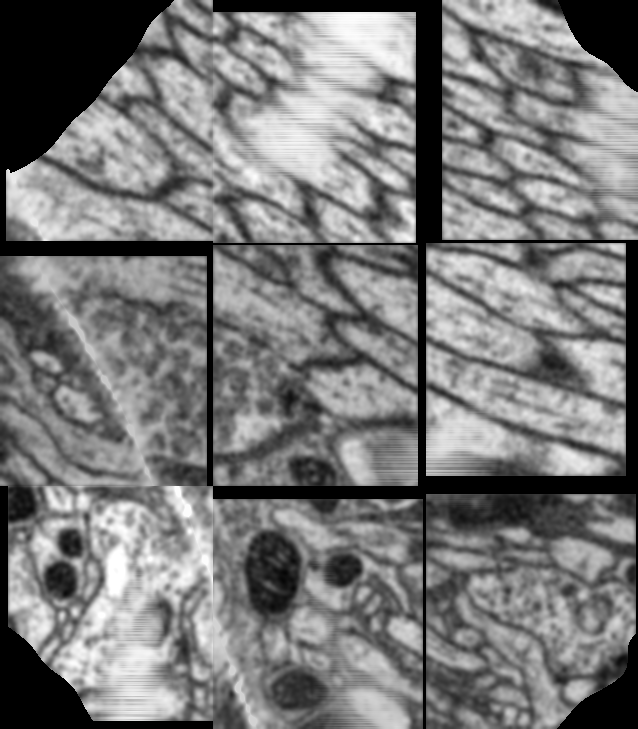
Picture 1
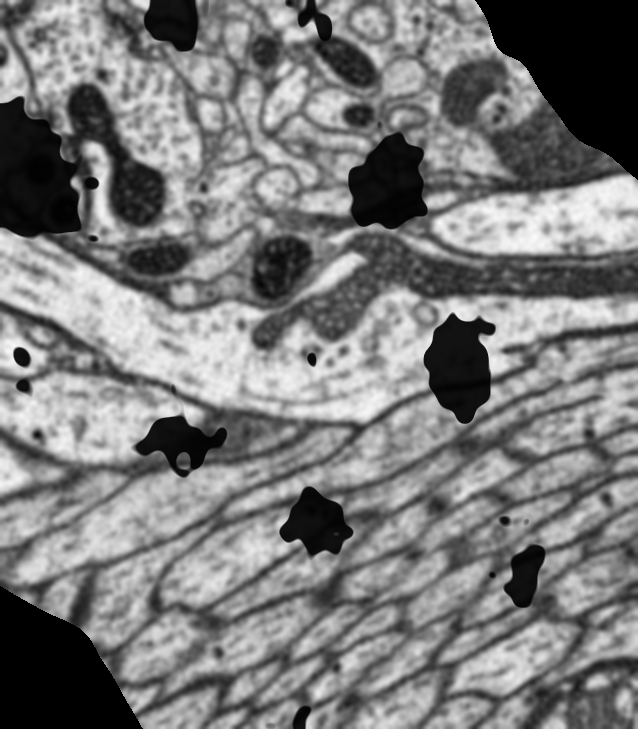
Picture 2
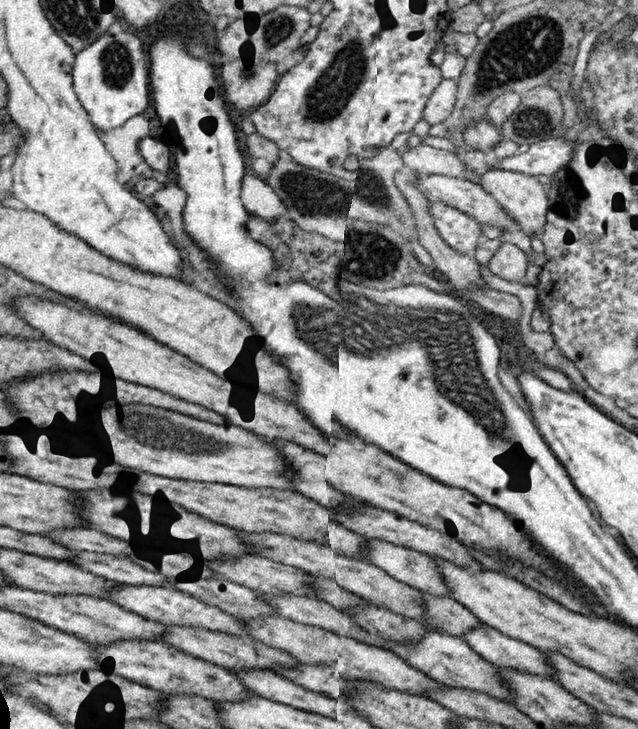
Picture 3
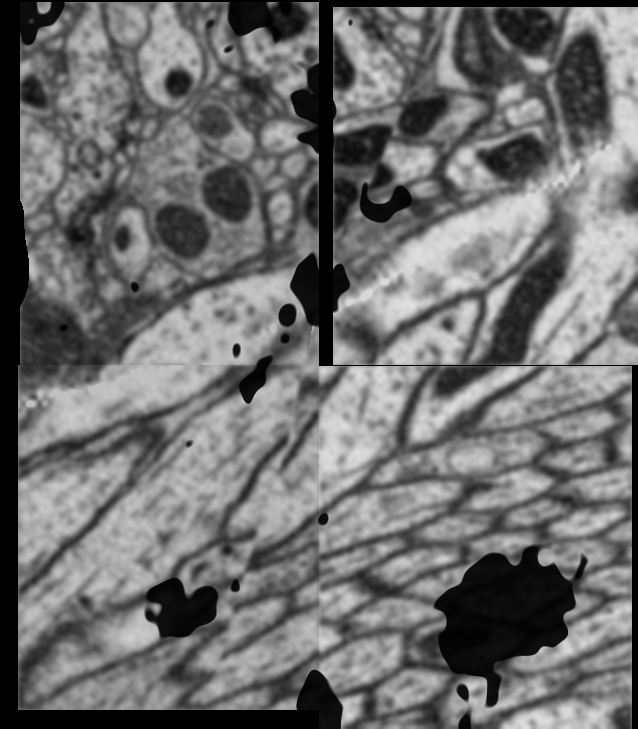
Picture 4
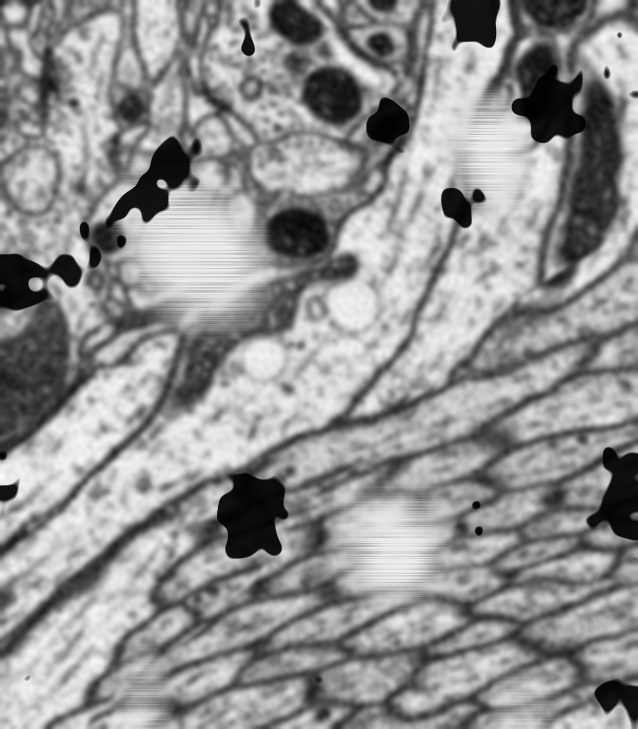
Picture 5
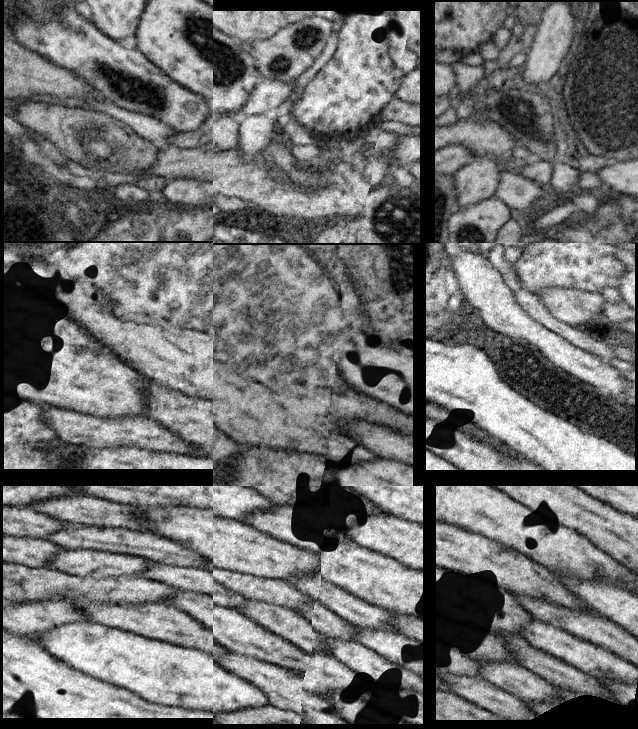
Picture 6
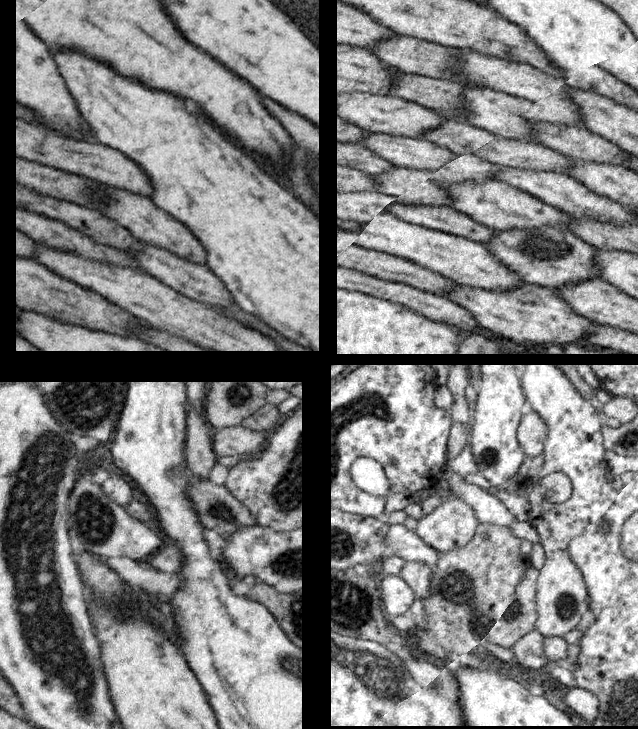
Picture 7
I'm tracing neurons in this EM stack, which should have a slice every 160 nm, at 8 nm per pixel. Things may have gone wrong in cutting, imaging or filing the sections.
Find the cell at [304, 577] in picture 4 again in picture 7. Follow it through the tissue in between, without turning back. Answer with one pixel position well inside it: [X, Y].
[139, 215]

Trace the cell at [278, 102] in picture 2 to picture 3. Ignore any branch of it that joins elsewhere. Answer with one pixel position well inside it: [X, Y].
[545, 159]

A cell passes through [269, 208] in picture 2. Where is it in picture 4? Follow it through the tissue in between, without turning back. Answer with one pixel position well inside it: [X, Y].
[280, 208]

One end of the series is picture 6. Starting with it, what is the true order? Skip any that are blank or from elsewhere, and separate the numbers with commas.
6, 1, 3, 2, 5, 7, 4

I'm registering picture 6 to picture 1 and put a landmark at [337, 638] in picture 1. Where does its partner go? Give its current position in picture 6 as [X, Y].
[525, 190]

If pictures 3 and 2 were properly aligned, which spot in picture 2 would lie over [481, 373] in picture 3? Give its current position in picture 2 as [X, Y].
[428, 252]

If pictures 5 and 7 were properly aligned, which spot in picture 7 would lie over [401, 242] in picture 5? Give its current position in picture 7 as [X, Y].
[220, 644]

